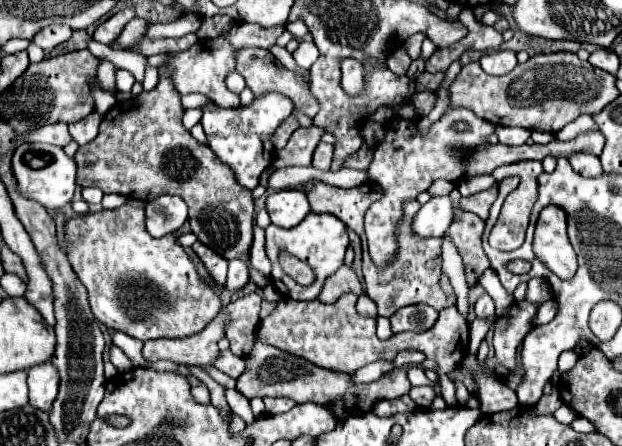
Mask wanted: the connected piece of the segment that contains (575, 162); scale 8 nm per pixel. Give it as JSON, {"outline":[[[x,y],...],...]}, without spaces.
{"outline":[[[574,154],[574,156],[570,156],[570,164],[578,174],[582,174],[586,178],[600,176],[604,172],[598,156],[592,156],[592,154]]]}

